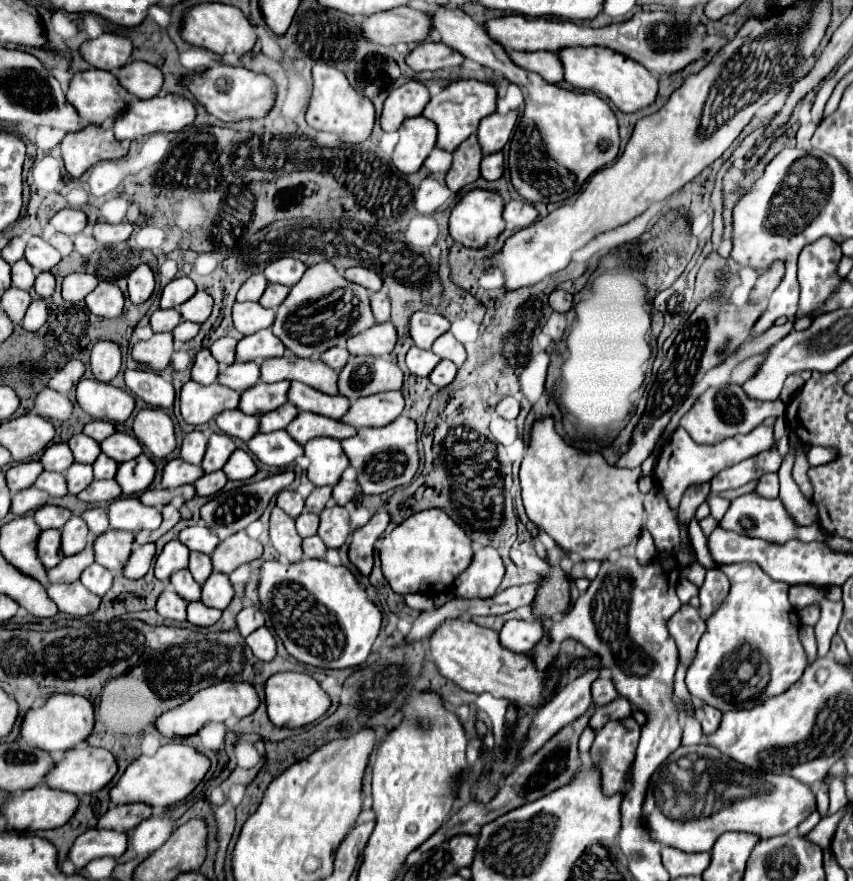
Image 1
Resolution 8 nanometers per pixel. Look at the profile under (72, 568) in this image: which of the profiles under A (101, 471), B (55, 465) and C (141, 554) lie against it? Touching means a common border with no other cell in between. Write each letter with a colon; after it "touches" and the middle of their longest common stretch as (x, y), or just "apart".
A: apart
B: apart
C: apart

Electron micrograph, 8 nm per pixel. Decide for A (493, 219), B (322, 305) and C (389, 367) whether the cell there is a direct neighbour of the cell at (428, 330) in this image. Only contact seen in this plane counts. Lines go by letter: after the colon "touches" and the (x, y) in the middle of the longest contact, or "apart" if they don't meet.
A: apart
B: apart
C: apart

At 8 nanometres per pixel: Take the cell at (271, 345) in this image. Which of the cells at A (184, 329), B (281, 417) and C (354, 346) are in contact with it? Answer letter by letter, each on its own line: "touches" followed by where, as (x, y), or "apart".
A: apart
B: apart
C: apart

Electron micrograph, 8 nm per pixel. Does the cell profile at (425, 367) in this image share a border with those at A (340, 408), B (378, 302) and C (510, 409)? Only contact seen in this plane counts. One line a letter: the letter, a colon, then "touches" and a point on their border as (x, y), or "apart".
A: apart
B: apart
C: apart

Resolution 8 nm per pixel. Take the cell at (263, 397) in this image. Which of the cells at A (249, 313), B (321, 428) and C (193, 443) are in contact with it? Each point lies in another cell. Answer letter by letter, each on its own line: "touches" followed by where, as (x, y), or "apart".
A: apart
B: apart
C: apart

